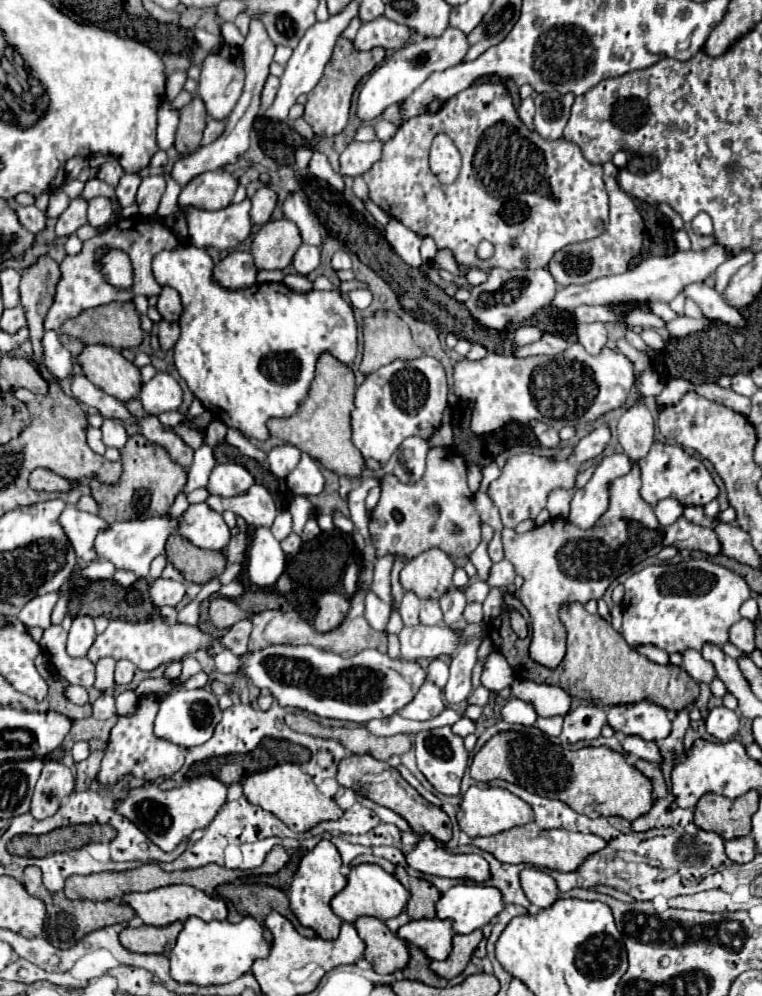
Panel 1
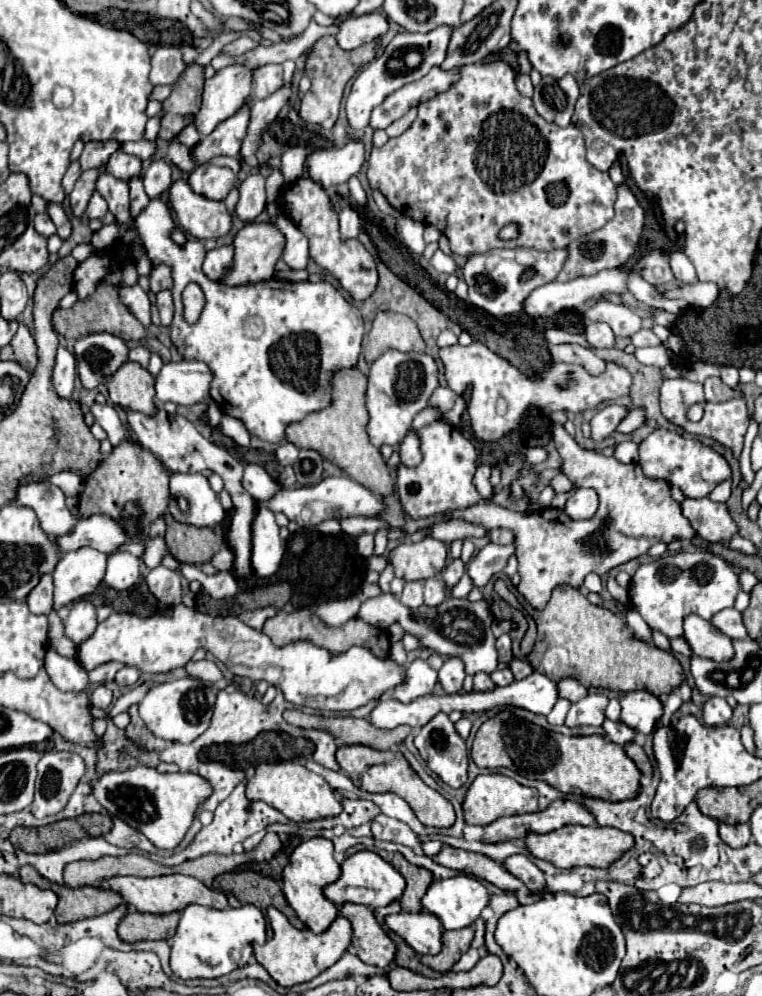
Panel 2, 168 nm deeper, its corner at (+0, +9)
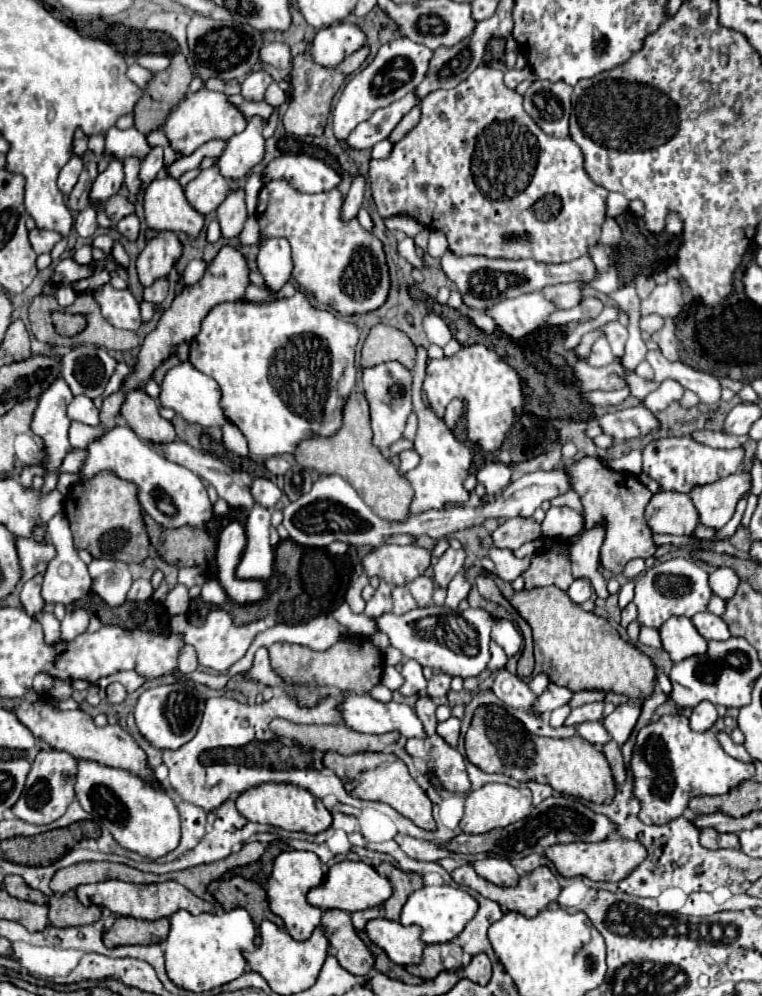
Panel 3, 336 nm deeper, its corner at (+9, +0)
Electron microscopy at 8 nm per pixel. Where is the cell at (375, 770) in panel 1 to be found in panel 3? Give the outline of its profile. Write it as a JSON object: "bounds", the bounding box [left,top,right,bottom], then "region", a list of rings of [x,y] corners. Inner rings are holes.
{"bounds":[324,753,436,831],"region":[[[324,753],[324,767],[332,769],[346,785],[350,785],[350,793],[356,799],[364,801],[382,801],[392,805],[400,815],[410,819],[416,827],[434,831],[436,821],[432,817],[432,801],[428,795],[418,787],[418,783],[410,777],[406,765],[396,755],[386,753],[356,753],[350,757],[338,755],[338,753]]]}

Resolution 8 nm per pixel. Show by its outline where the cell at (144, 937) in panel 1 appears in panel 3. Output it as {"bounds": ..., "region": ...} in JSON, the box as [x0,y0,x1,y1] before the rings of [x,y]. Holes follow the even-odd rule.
{"bounds":[104,917,170,947],"region":[[[116,917],[110,931],[104,933],[106,947],[122,947],[122,945],[150,945],[162,943],[170,933],[168,919],[144,921],[134,917]]]}

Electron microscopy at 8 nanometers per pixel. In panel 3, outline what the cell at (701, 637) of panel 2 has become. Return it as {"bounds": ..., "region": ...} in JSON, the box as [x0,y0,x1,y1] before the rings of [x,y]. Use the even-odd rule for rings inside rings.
{"bounds":[660,617,708,661],"region":[[[670,617],[662,625],[660,637],[672,661],[682,661],[692,655],[704,655],[708,651],[708,641],[696,631],[688,617]]]}

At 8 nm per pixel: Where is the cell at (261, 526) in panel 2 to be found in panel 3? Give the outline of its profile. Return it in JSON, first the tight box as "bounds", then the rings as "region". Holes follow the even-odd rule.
{"bounds":[238,505,274,581],"region":[[[254,505],[246,521],[248,543],[238,565],[240,579],[266,581],[272,575],[274,549],[268,539],[268,529],[270,529],[270,511],[262,509],[262,505]]]}

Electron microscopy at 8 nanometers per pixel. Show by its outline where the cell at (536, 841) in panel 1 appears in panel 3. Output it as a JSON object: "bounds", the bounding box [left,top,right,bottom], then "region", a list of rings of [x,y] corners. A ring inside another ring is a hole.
{"bounds":[544,837,646,881],"region":[[[608,837],[604,841],[598,843],[558,843],[546,849],[544,853],[546,859],[550,859],[556,867],[556,871],[562,877],[588,877],[592,881],[620,881],[622,877],[626,877],[626,873],[630,873],[630,869],[638,867],[644,857],[646,857],[646,849],[642,849],[642,845],[638,845],[638,841],[628,841],[628,839],[620,839],[620,837]]]}

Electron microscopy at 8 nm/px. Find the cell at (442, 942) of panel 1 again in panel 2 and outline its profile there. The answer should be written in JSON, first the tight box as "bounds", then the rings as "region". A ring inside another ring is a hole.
{"bounds":[385,912,441,954],"region":[[[399,912],[385,916],[385,924],[401,936],[417,954],[437,954],[441,950],[441,922],[429,912]]]}

